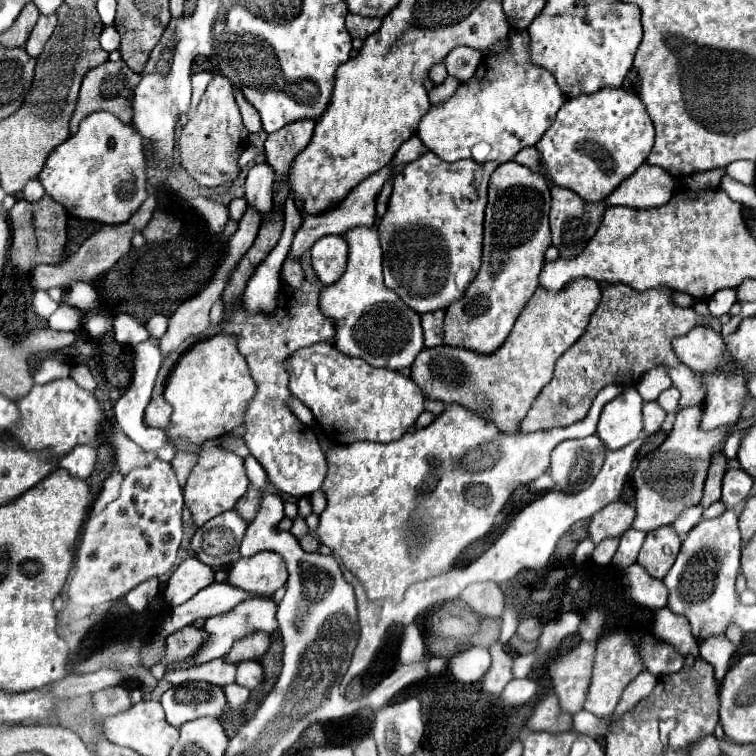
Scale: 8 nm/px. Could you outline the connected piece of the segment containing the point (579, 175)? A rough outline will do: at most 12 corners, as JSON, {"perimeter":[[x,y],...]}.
{"perimeter":[[624,88],[566,100],[536,150],[554,186],[606,200],[654,124]]}

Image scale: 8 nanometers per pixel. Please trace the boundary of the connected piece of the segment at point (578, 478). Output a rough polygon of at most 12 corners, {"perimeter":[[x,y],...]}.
{"perimeter":[[598,436],[564,440],[552,452],[550,476],[580,492],[602,470]]}

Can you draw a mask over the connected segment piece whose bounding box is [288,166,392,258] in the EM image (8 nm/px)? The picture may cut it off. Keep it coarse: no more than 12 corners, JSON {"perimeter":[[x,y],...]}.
{"perimeter":[[392,166],[368,176],[326,214],[306,214],[288,258],[320,236],[372,226]]}

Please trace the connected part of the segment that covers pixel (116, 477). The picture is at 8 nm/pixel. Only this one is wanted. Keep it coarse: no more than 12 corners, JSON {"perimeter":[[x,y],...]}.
{"perimeter":[[112,472],[92,512],[100,514],[112,500],[120,496],[122,474]]}

